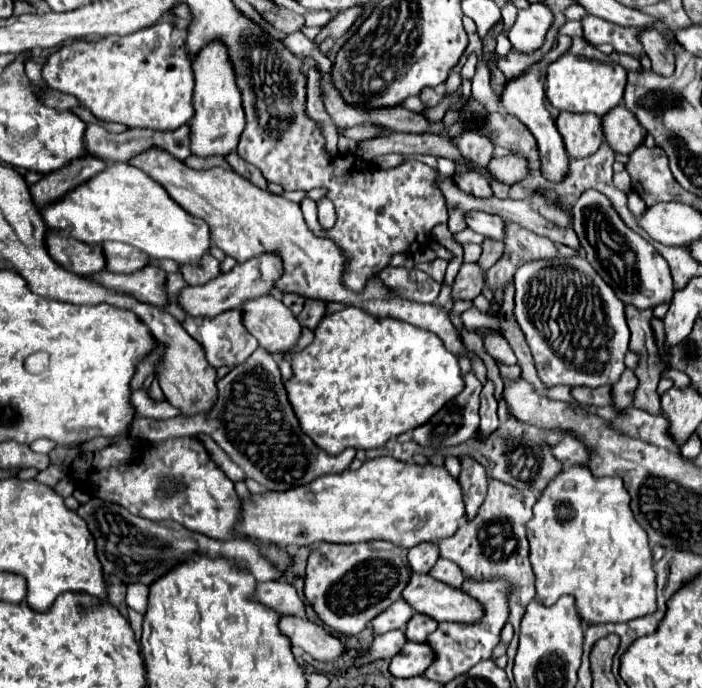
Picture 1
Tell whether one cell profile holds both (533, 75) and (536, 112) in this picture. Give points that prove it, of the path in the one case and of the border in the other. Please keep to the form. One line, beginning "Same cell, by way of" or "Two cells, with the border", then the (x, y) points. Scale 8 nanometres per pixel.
Same cell, by way of (535, 95)

